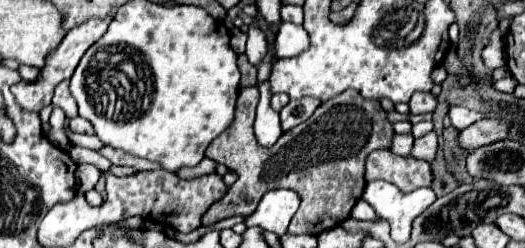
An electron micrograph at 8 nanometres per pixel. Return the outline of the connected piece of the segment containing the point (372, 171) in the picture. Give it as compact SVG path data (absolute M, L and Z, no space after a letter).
M375 150L367 156L367 180L387 180L395 184L403 194L413 192L421 186L431 186L433 170L431 164L417 158L395 156L391 150Z

